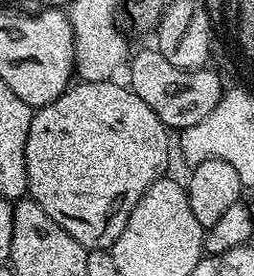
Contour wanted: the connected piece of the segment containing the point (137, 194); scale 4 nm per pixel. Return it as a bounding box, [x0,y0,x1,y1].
[26,81,172,251]

